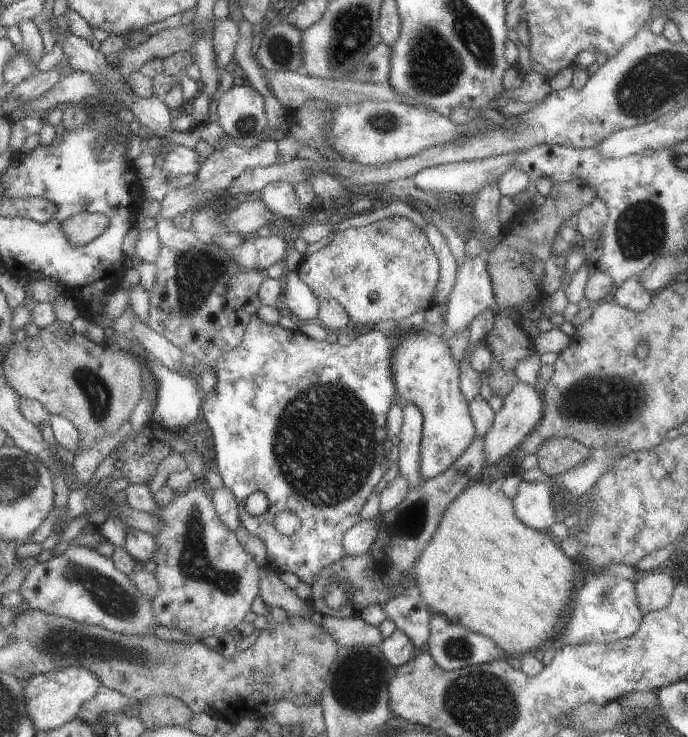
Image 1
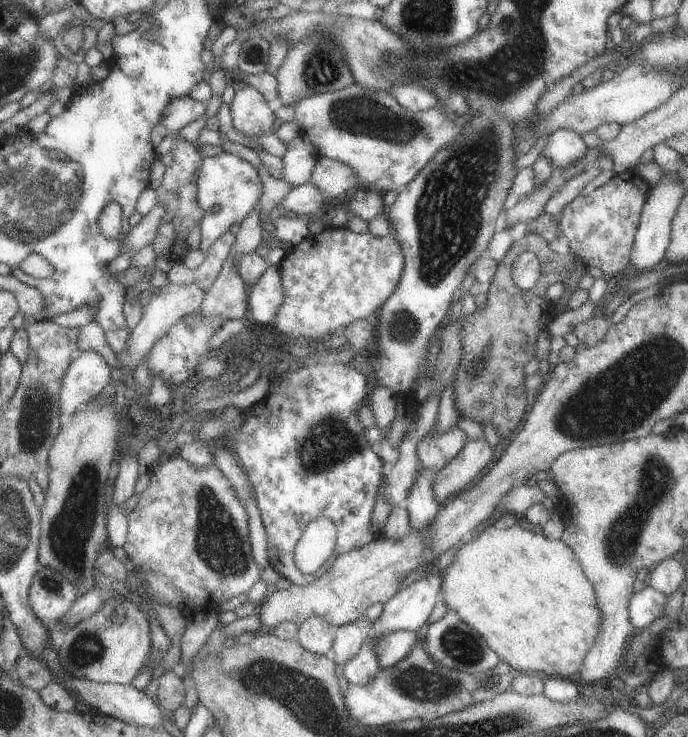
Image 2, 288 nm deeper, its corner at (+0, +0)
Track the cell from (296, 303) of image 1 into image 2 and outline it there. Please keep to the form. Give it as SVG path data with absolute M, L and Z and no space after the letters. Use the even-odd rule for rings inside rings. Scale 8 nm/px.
M271 266L263 272L263 276L253 284L247 294L247 310L253 316L255 324L259 326L273 326L273 320L283 304L285 292L281 284L281 270L279 266Z

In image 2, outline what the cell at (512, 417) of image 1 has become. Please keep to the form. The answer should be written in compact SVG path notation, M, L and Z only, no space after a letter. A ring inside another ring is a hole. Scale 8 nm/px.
M485 436L467 440L467 444L461 448L461 452L437 472L435 478L435 500L443 504L447 498L459 494L467 486L471 486L471 480L477 480L477 476L487 470L487 466L493 460L493 450L487 444Z

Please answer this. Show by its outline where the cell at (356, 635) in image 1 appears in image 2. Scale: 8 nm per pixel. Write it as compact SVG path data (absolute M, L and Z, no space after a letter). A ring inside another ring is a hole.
M309 616L301 624L297 624L295 640L305 650L325 656L331 652L331 646L335 640L335 630L337 630L337 626L329 624L321 616Z

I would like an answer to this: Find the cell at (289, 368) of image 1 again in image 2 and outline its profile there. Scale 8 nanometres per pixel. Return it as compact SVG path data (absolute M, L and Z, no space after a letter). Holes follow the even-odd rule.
M341 358L339 364L319 364L313 368L289 370L269 380L269 390L257 404L243 410L237 408L241 418L239 426L233 428L233 434L225 432L219 438L223 450L229 450L233 454L237 466L243 470L255 492L255 504L267 536L269 568L275 570L281 578L287 578L291 586L309 586L333 566L333 560L337 556L369 544L375 536L371 530L371 512L387 466L381 462L377 450L369 446L365 438L365 428L357 420L357 412L369 402L369 396L367 400L365 396L367 380L363 378L359 364L355 364L351 358ZM305 382L309 386L301 388L301 384ZM315 516L327 516L335 522L337 540L333 554L325 560L325 564L321 564L315 574L303 576L291 562L291 550L301 536L305 522Z

